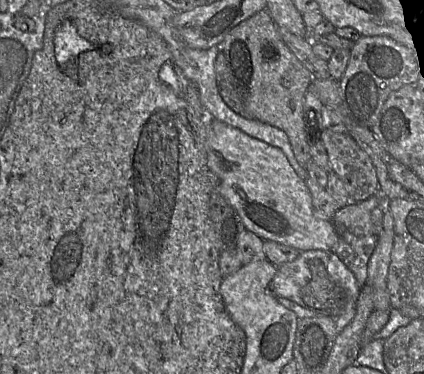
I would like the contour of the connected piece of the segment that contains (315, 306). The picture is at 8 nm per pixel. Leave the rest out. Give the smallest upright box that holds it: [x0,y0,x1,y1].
[270,250,360,318]

